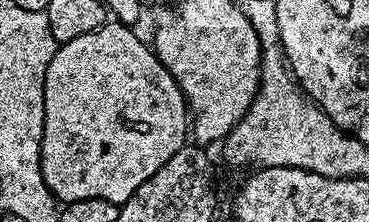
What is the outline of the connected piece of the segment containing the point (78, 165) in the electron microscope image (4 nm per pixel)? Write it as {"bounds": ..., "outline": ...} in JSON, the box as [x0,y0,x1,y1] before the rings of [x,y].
{"bounds":[41,21,189,205],"outline":[[[108,21],[103,26],[98,27],[93,33],[85,33],[85,37],[73,37],[73,41],[62,44],[56,50],[53,61],[49,61],[49,69],[45,73],[45,89],[43,90],[43,100],[45,101],[45,117],[43,118],[43,136],[41,137],[41,177],[45,177],[45,185],[54,193],[56,200],[64,204],[73,201],[85,201],[89,197],[101,197],[105,201],[113,201],[120,205],[127,202],[134,191],[169,157],[173,157],[175,151],[184,147],[189,139],[189,112],[187,100],[183,97],[183,90],[177,85],[177,81],[165,69],[165,65],[155,56],[154,50],[147,47],[134,35],[130,26],[118,21]]]}

